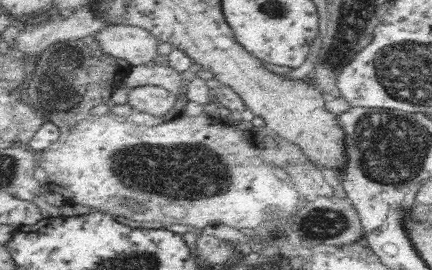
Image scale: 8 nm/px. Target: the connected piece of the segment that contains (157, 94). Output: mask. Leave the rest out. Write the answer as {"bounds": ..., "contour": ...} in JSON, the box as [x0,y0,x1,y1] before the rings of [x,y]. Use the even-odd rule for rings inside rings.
{"bounds":[128,85,175,118],"contour":[[[139,85],[128,90],[128,107],[136,113],[149,113],[154,118],[171,112],[175,94],[157,85]]]}

